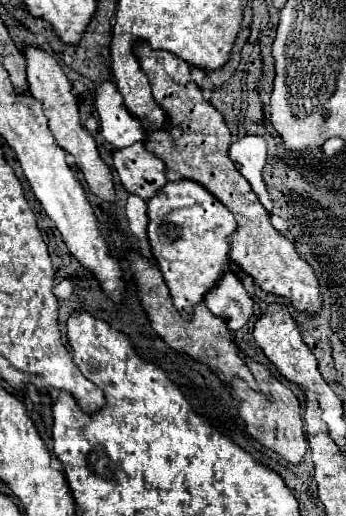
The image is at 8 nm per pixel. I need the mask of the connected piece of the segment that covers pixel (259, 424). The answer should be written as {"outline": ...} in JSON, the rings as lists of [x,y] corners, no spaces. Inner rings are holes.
{"outline":[[[245,357],[257,385],[259,391],[249,389],[247,383],[243,383],[241,379],[233,379],[231,383],[231,393],[237,395],[241,399],[239,405],[239,415],[245,421],[247,433],[259,441],[263,447],[279,453],[279,457],[291,465],[299,465],[303,461],[303,455],[307,451],[307,441],[305,441],[305,433],[303,433],[303,421],[301,421],[301,407],[297,397],[293,395],[293,391],[281,383],[279,379],[275,379],[269,369],[249,357]]]}

